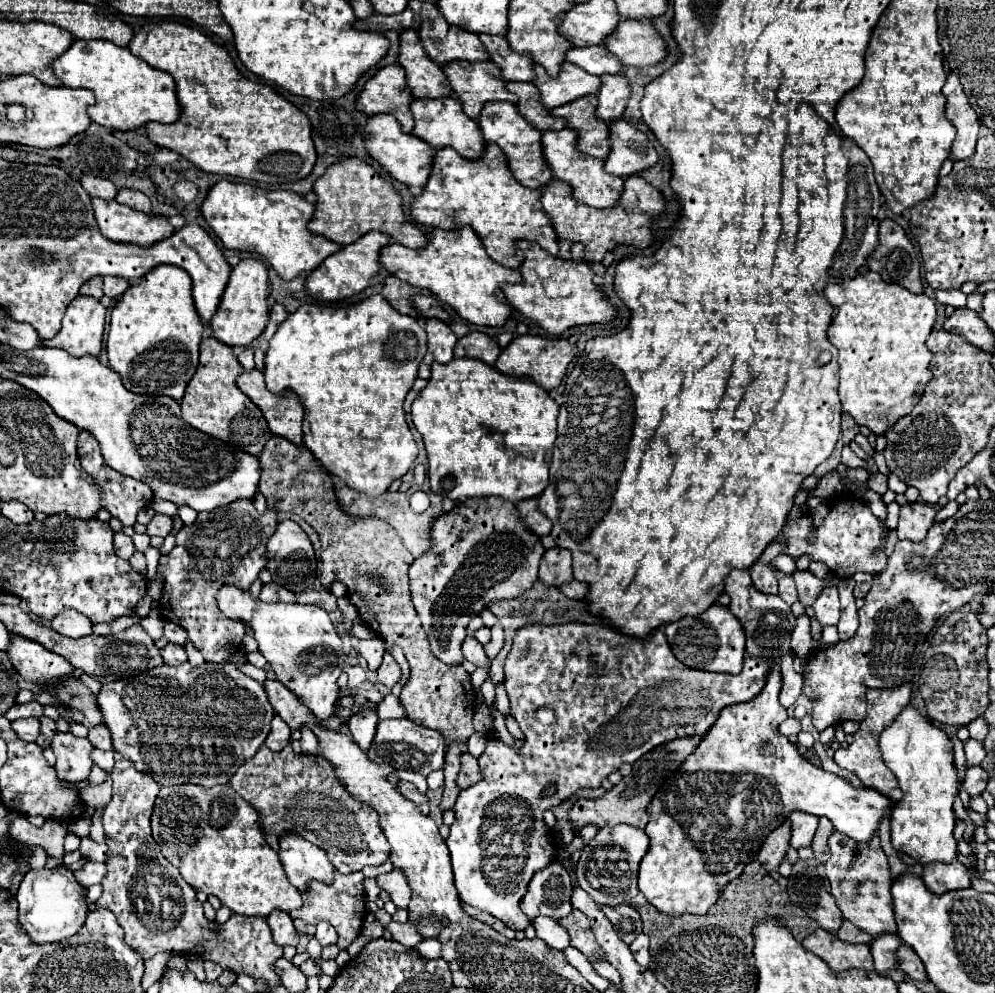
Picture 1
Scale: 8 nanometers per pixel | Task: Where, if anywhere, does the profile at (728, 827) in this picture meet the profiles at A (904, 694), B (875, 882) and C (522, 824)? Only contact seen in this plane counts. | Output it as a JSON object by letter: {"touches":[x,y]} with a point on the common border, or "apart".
{"A":{"touches":[880,792]},"B":{"touches":[854,838]},"C":{"touches":[742,701]}}

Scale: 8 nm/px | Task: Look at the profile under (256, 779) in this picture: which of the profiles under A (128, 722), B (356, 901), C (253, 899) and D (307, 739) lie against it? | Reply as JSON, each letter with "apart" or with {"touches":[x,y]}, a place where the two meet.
{"A":{"touches":[245,760]},"B":{"touches":[347,872]},"C":{"touches":[250,804]},"D":{"touches":[308,753]}}

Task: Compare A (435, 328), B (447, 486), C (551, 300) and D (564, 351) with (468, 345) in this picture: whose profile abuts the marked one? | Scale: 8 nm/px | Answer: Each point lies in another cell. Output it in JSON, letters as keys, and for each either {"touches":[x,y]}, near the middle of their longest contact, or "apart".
{"A":{"touches":[454,347]},"B":{"touches":[475,358]},"C":"apart","D":{"touches":[497,358]}}

